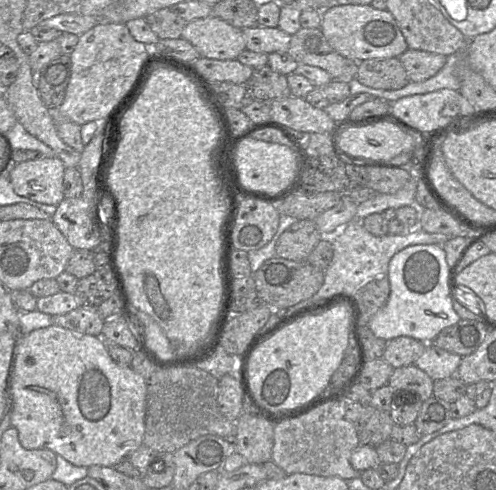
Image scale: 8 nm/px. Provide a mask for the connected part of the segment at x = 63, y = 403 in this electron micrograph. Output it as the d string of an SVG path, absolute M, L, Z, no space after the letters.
M56 324L38 328L27 335L23 335L17 348L14 368L10 377L10 389L12 395L10 424L17 430L18 441L26 450L48 449L76 467L114 467L121 459L127 458L132 452L143 445L146 417L146 380L135 373L130 366L116 364L109 356L107 343L101 336L73 332Z

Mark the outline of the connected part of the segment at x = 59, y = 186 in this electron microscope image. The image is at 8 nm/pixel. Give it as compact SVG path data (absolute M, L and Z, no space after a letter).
M43 157L9 167L15 193L33 201L58 205L64 199L65 165L58 157Z

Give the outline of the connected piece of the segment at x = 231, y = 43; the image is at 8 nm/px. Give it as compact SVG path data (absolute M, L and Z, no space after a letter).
M213 15L187 22L182 31L182 38L189 41L198 50L200 57L210 59L236 59L246 49L242 29Z

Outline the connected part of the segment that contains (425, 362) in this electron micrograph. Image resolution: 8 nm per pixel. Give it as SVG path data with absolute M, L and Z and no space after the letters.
M427 344L415 365L427 373L432 380L456 375L462 357L446 350Z

